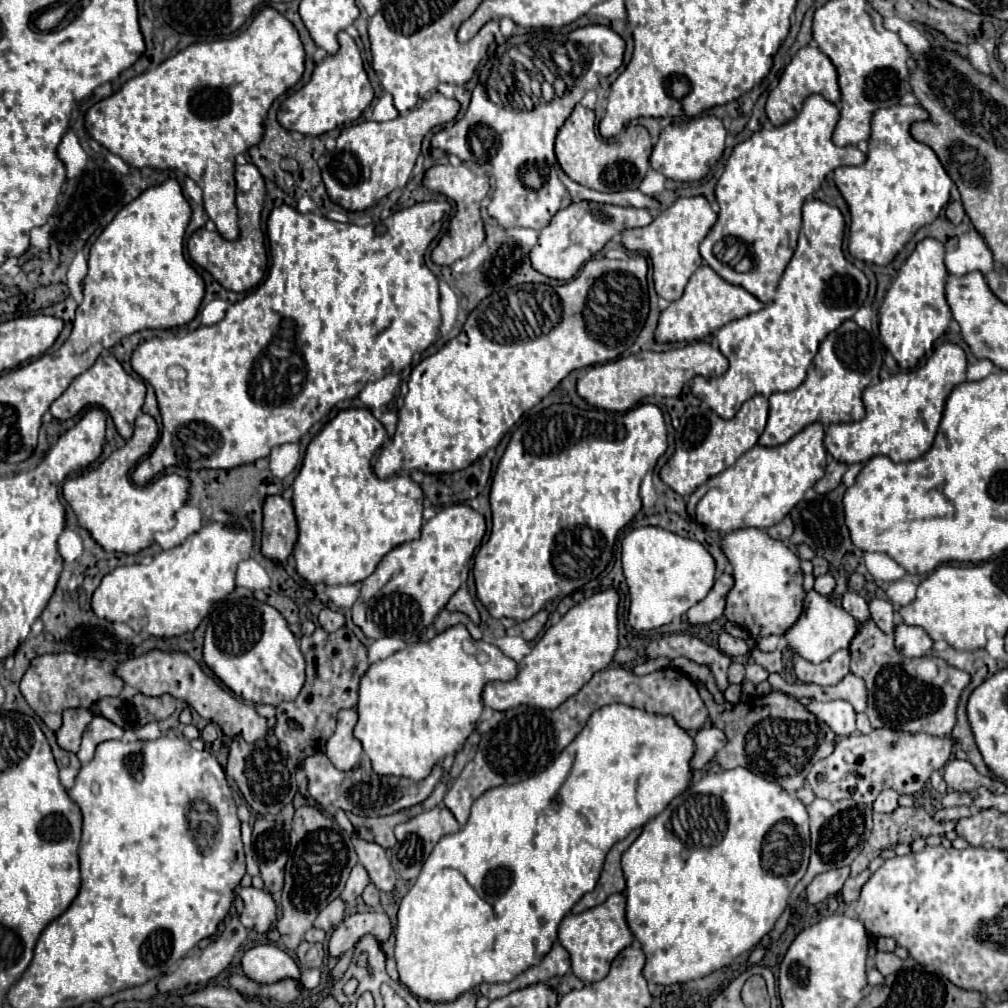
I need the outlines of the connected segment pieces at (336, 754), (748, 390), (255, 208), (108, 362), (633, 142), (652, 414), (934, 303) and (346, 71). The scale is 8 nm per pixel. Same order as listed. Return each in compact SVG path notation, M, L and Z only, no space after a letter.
M340 710L338 728L326 744L326 754L338 770L352 770L362 756L362 744L352 734L356 720L358 720L356 710Z
M806 200L802 206L802 228L798 236L798 246L780 278L776 300L754 314L724 324L716 332L716 340L718 348L730 362L730 368L718 378L703 376L694 378L692 394L706 402L718 416L734 418L738 408L756 394L770 396L772 392L796 390L804 382L808 366L816 356L820 342L826 338L826 334L834 332L844 320L852 318L854 312L864 304L868 294L868 278L844 258L842 240L844 240L844 216L840 214L840 210L820 200Z
M254 164L235 165L236 208L238 208L240 236L237 240L224 240L216 232L208 232L206 228L196 230L188 240L188 256L192 262L210 272L226 290L246 292L262 282L266 275L265 235L260 230L260 212L266 198L264 178Z
M102 354L94 362L94 366L90 366L84 374L76 376L70 382L70 386L66 388L66 392L58 400L52 402L50 414L58 420L68 420L68 418L76 416L82 408L88 408L92 404L100 406L112 416L118 434L128 440L134 432L134 420L136 420L136 416L138 416L138 412L144 404L144 394L146 394L146 386L144 386L142 380L132 378L112 354Z
M576 104L570 118L558 130L554 150L558 164L574 182L600 192L618 192L640 186L650 168L652 142L644 126L628 126L622 140L602 140L594 130L594 112Z
M552 404L550 408L544 408L542 412L528 414L512 432L512 438L504 450L504 456L500 458L500 464L496 468L496 474L491 480L489 501L492 511L492 530L488 542L484 542L474 557L473 575L478 590L478 600L486 606L492 618L514 618L514 620L528 620L536 612L540 612L548 600L564 594L572 594L578 588L582 588L586 582L596 578L600 572L606 570L612 546L616 540L616 534L640 512L640 496L638 488L642 478L648 470L654 468L656 460L667 450L667 428L663 413L654 404L642 404L628 412L606 412L606 410L580 410L572 404Z
M924 238L916 244L910 258L898 272L898 278L886 292L880 306L880 340L904 370L912 370L926 350L948 330L952 312L946 304L946 266L944 246L936 238Z
M338 32L340 50L334 56L326 56L312 72L308 84L290 94L278 108L278 122L286 130L296 130L308 136L320 136L338 126L354 122L364 108L372 102L374 90L366 76L360 50L356 42L346 34Z

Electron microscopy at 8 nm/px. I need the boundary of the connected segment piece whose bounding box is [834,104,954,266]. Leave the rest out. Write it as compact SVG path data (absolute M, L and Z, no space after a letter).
M890 106L880 108L872 116L872 134L868 154L862 166L836 168L836 186L844 196L852 224L848 250L852 258L862 262L888 266L904 244L926 224L932 224L938 212L947 206L954 183L942 168L934 150L916 142L908 128L912 122L926 120L928 112L922 106Z

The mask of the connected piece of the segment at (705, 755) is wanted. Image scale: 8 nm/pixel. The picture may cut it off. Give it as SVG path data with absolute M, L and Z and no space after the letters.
M702 728L694 734L694 756L690 760L690 768L692 772L702 770L712 758L714 754L726 744L726 736L722 730L718 728Z

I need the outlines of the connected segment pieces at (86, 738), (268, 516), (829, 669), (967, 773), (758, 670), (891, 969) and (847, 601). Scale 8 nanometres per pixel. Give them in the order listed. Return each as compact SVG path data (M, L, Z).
M94 716L92 722L86 726L86 732L82 734L82 744L80 750L76 752L76 758L80 760L80 764L86 764L92 760L94 750L100 742L106 740L118 740L122 738L124 730L118 728L116 724L112 724L110 720L106 720L104 716Z
M268 496L264 502L262 554L284 564L294 550L298 526L292 502L282 496Z
M838 650L828 660L820 664L806 662L804 658L798 658L798 654L792 654L794 670L800 682L812 682L820 686L834 686L838 684L846 674L850 674L850 652Z
M956 758L944 766L944 782L948 784L948 788L956 792L974 792L982 786L988 788L990 792L998 792L998 794L1006 792L1006 786L1000 780L982 776L968 760L956 760Z
M748 664L746 666L746 678L752 684L760 684L760 682L764 682L768 678L768 672L762 666L758 666L758 664Z
M878 952L874 956L874 964L876 964L878 972L882 972L882 976L894 974L894 972L898 972L902 968L902 960L892 952Z
M852 590L844 592L844 596L842 596L842 608L844 608L854 620L858 620L858 622L864 622L864 620L870 618L868 602L866 602L860 594L856 594L856 592L852 592Z

